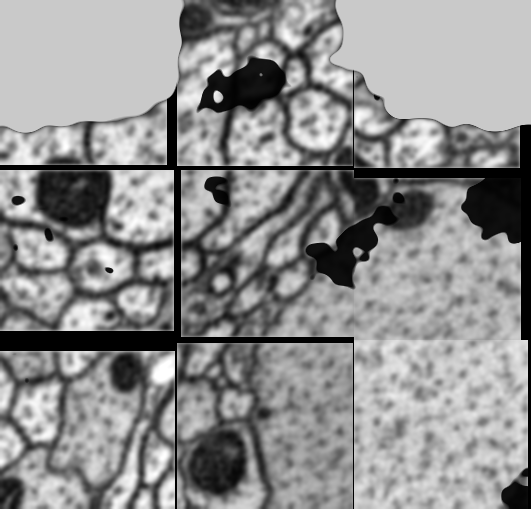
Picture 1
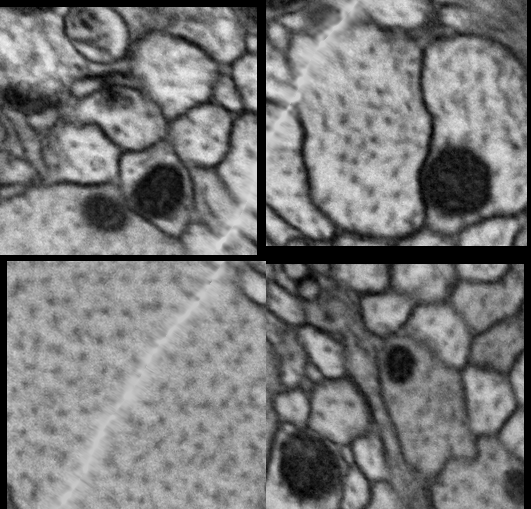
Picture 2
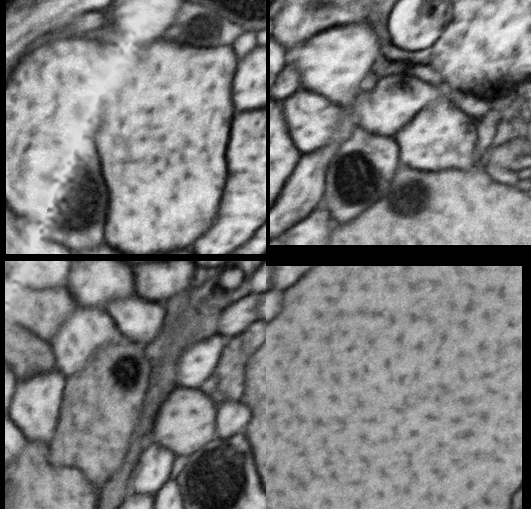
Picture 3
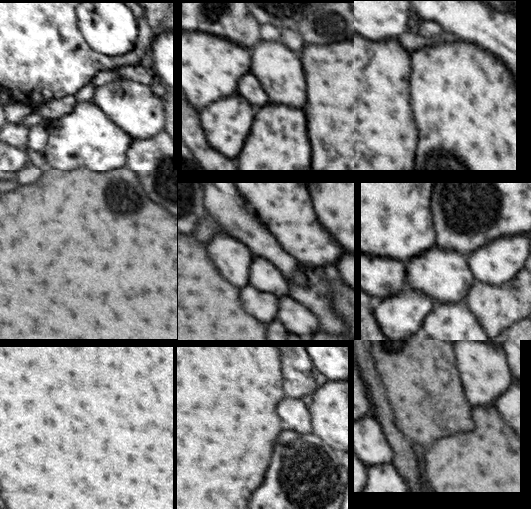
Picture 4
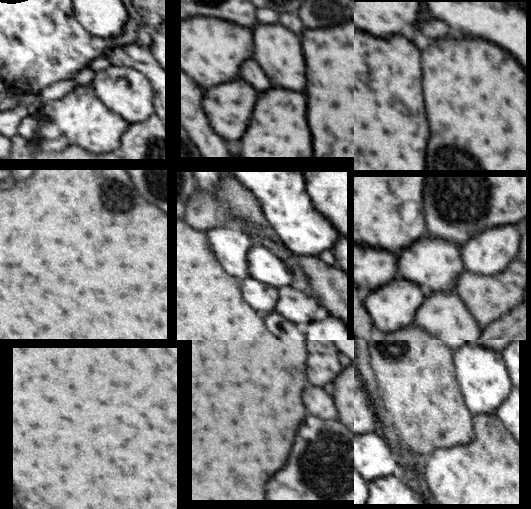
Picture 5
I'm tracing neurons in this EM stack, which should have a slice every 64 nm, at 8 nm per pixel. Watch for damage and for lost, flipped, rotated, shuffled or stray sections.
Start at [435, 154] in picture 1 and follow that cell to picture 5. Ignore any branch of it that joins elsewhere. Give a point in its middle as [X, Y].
[82, 120]

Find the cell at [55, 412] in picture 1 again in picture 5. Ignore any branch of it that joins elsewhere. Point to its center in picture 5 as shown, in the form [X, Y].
[483, 373]

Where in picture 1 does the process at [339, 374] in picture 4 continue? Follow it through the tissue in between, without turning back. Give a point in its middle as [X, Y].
[204, 351]

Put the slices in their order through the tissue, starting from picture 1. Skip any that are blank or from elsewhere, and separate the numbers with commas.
1, 2, 3, 4, 5

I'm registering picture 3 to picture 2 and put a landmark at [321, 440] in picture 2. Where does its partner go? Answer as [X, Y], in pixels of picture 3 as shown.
[205, 450]

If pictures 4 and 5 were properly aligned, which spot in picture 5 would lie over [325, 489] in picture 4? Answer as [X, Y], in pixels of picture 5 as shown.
[345, 472]

